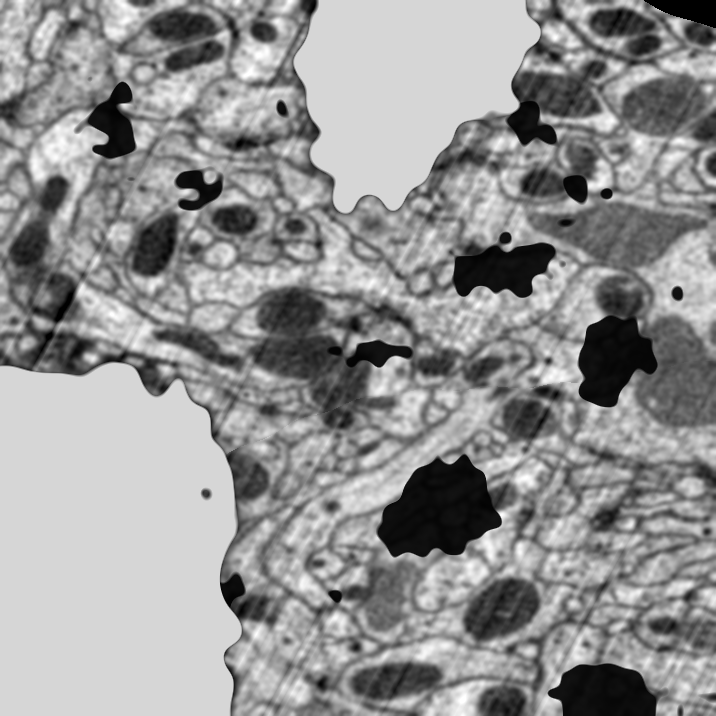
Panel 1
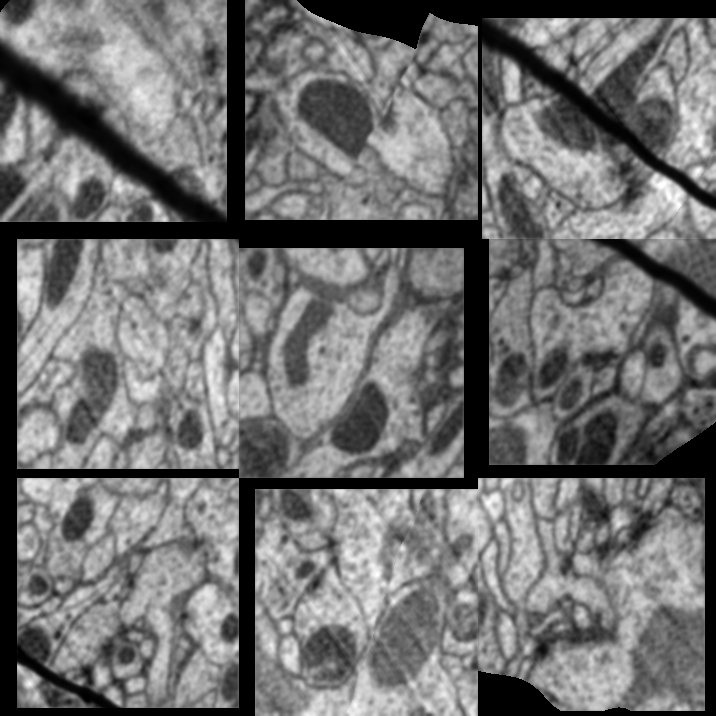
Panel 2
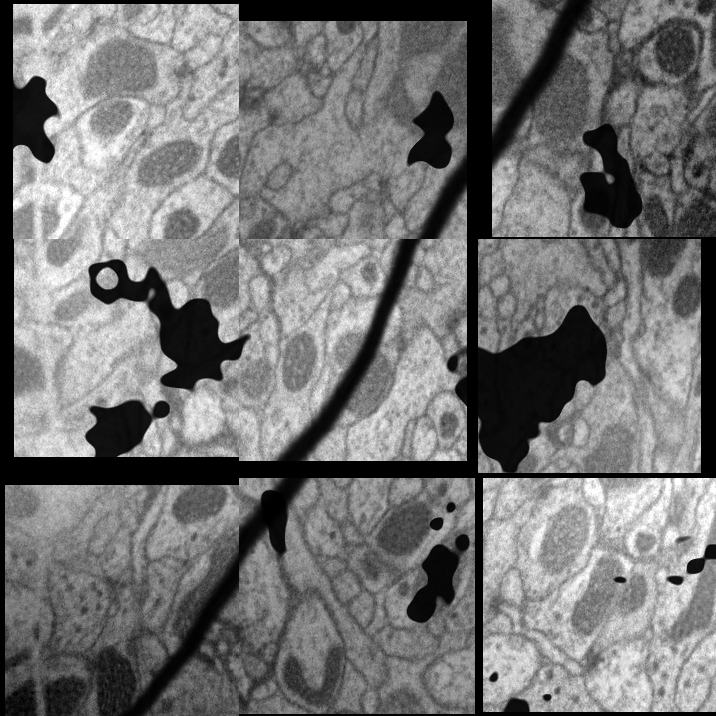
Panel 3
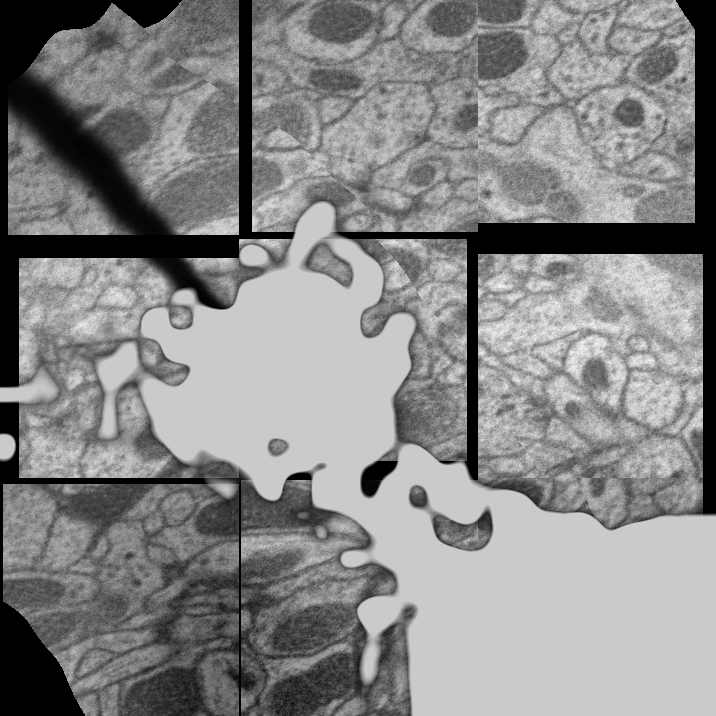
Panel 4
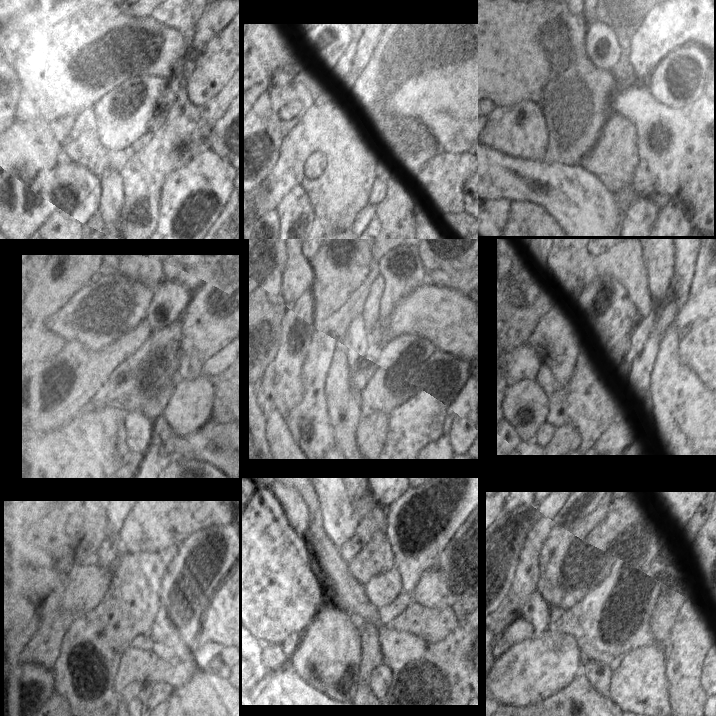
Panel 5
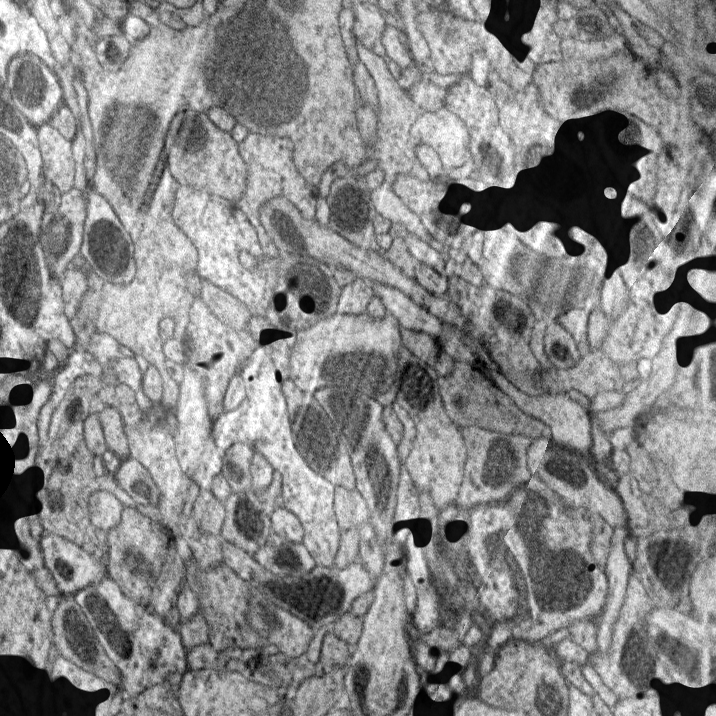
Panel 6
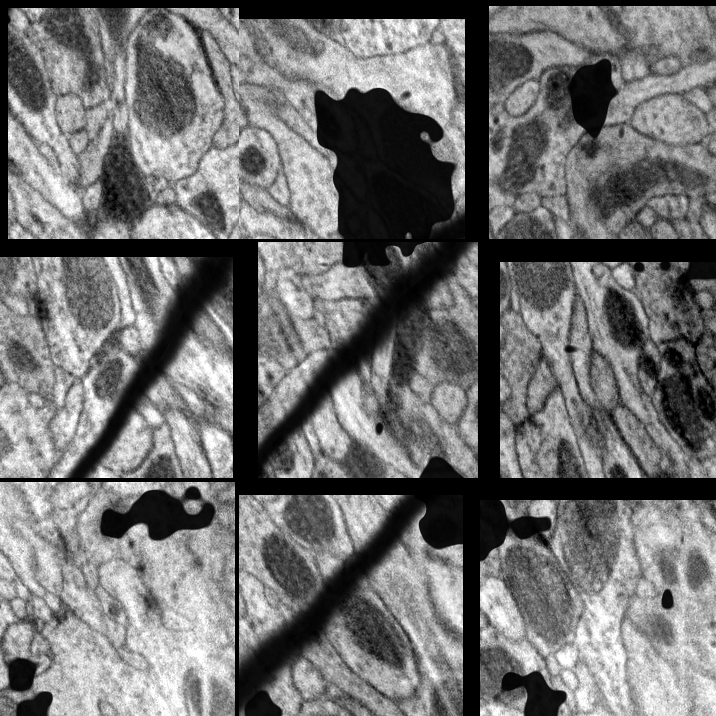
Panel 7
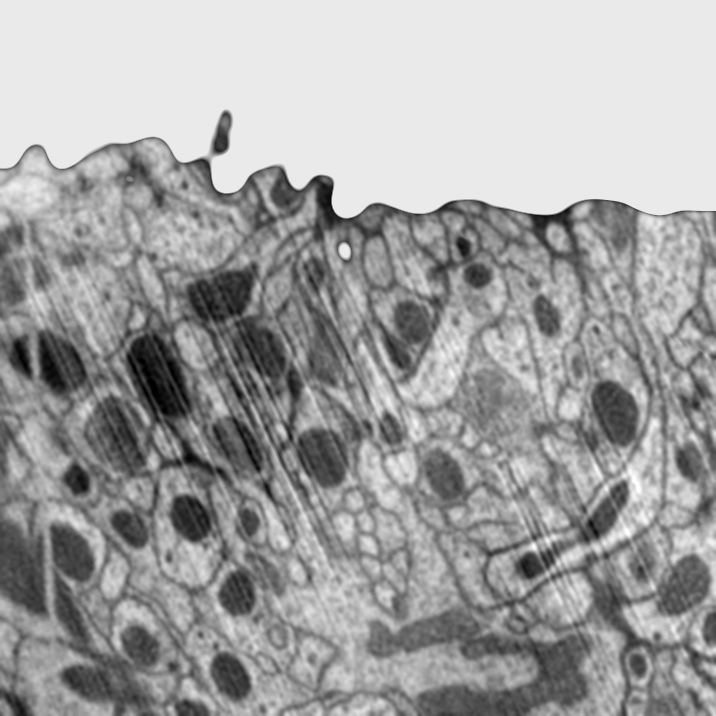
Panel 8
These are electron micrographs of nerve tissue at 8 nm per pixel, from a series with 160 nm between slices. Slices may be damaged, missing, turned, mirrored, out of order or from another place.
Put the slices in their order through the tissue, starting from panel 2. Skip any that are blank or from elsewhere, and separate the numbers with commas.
2, 1, 6, 3, 5, 8, 4, 7

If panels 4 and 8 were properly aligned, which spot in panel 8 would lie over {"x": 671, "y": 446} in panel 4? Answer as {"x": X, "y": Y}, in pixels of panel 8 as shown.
{"x": 619, "y": 586}

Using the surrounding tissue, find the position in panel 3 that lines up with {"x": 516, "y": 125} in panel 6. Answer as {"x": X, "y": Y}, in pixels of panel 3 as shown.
{"x": 217, "y": 118}

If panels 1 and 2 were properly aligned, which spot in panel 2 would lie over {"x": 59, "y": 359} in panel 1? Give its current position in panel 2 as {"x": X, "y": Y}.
{"x": 436, "y": 374}

